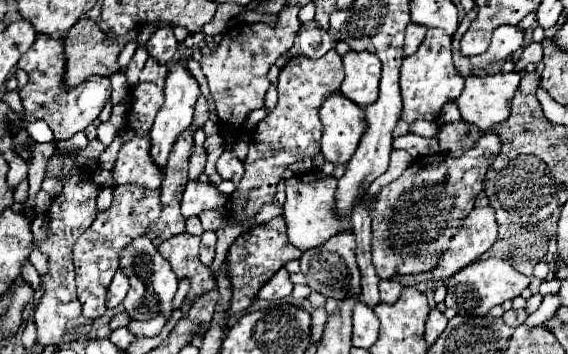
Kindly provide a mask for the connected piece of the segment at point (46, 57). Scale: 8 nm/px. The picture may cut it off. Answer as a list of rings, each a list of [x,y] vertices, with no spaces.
[[[36,36],[36,42],[32,48],[18,60],[18,68],[22,68],[28,74],[28,84],[20,90],[22,106],[24,106],[24,120],[44,120],[56,140],[68,140],[76,132],[84,130],[88,124],[92,124],[106,102],[110,100],[110,80],[106,76],[92,76],[84,80],[80,86],[72,90],[62,90],[62,74],[64,74],[64,46],[62,42],[56,42],[50,36]]]

